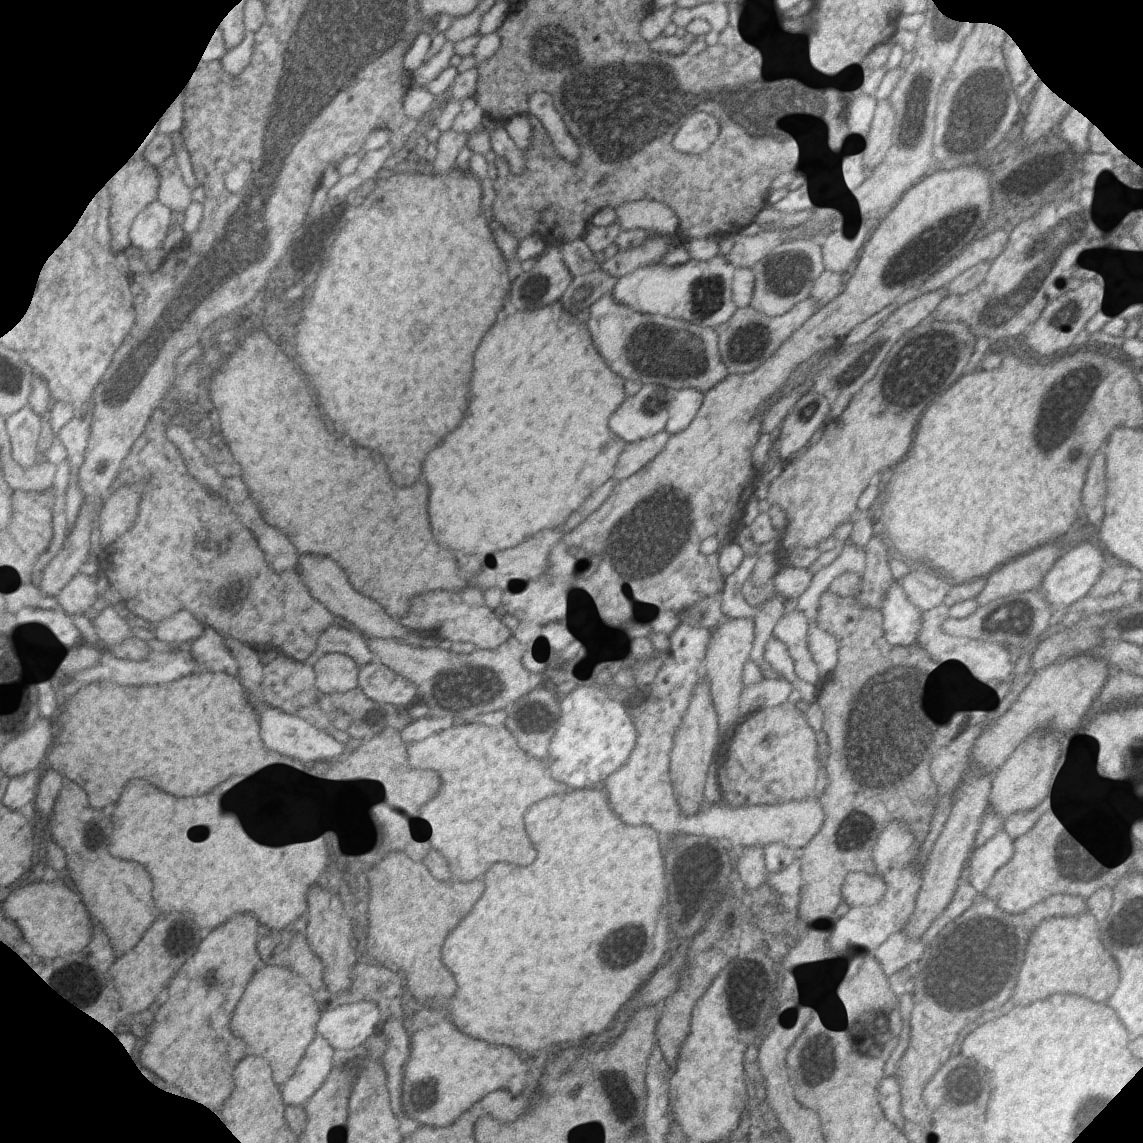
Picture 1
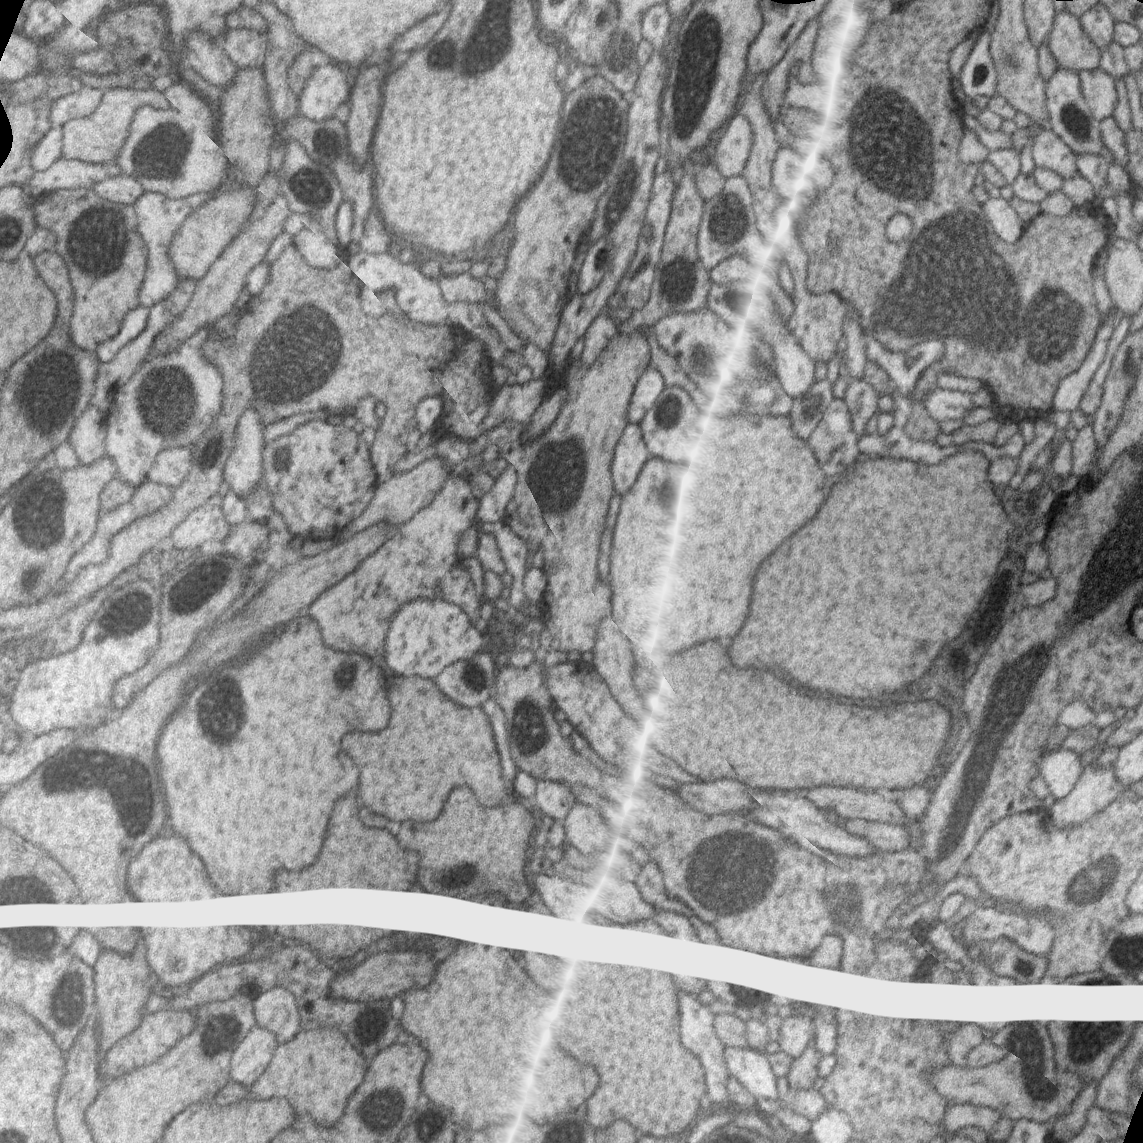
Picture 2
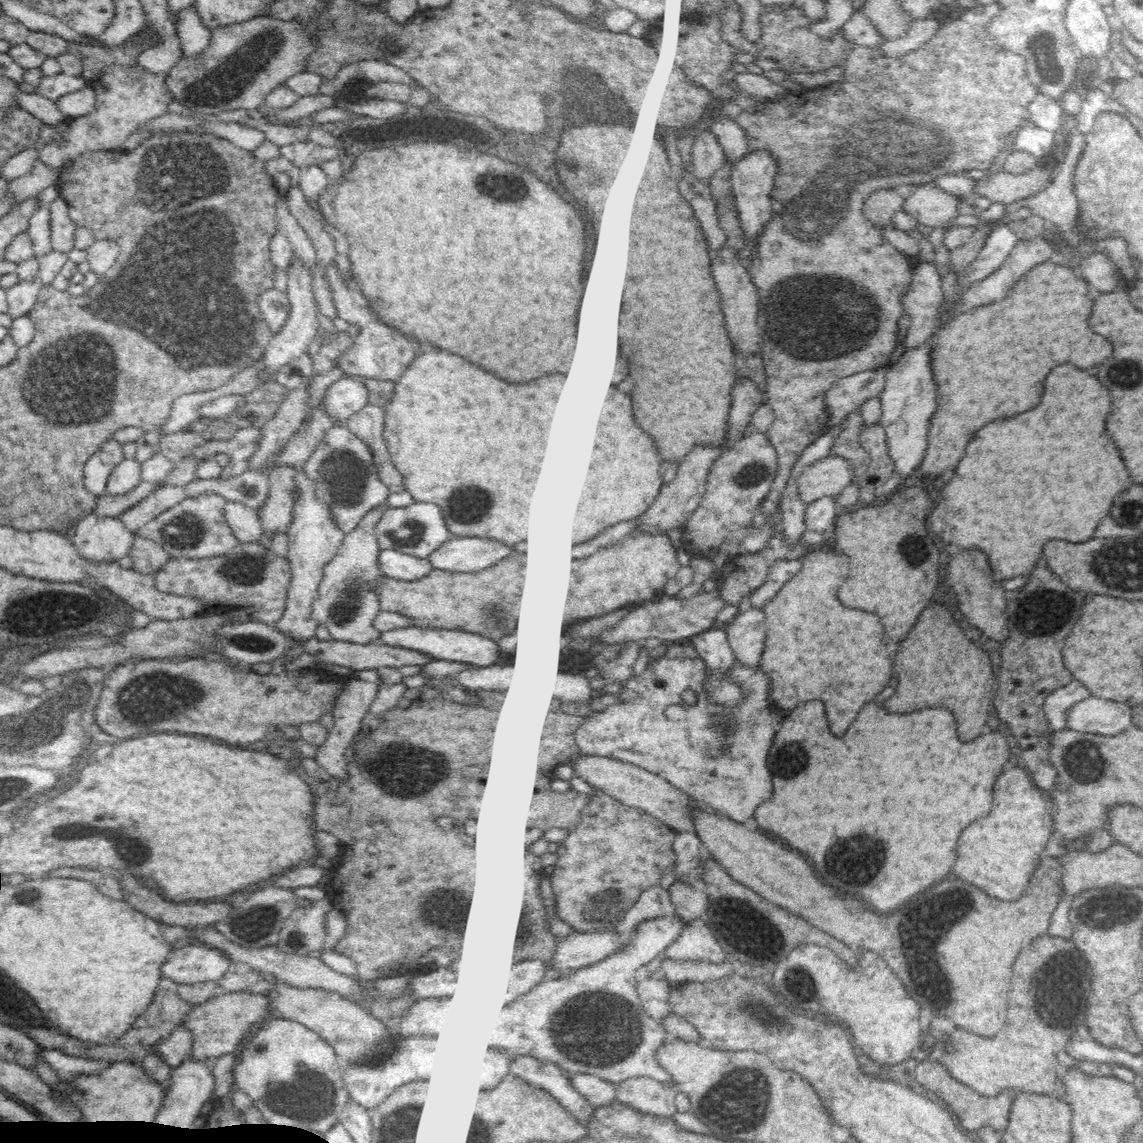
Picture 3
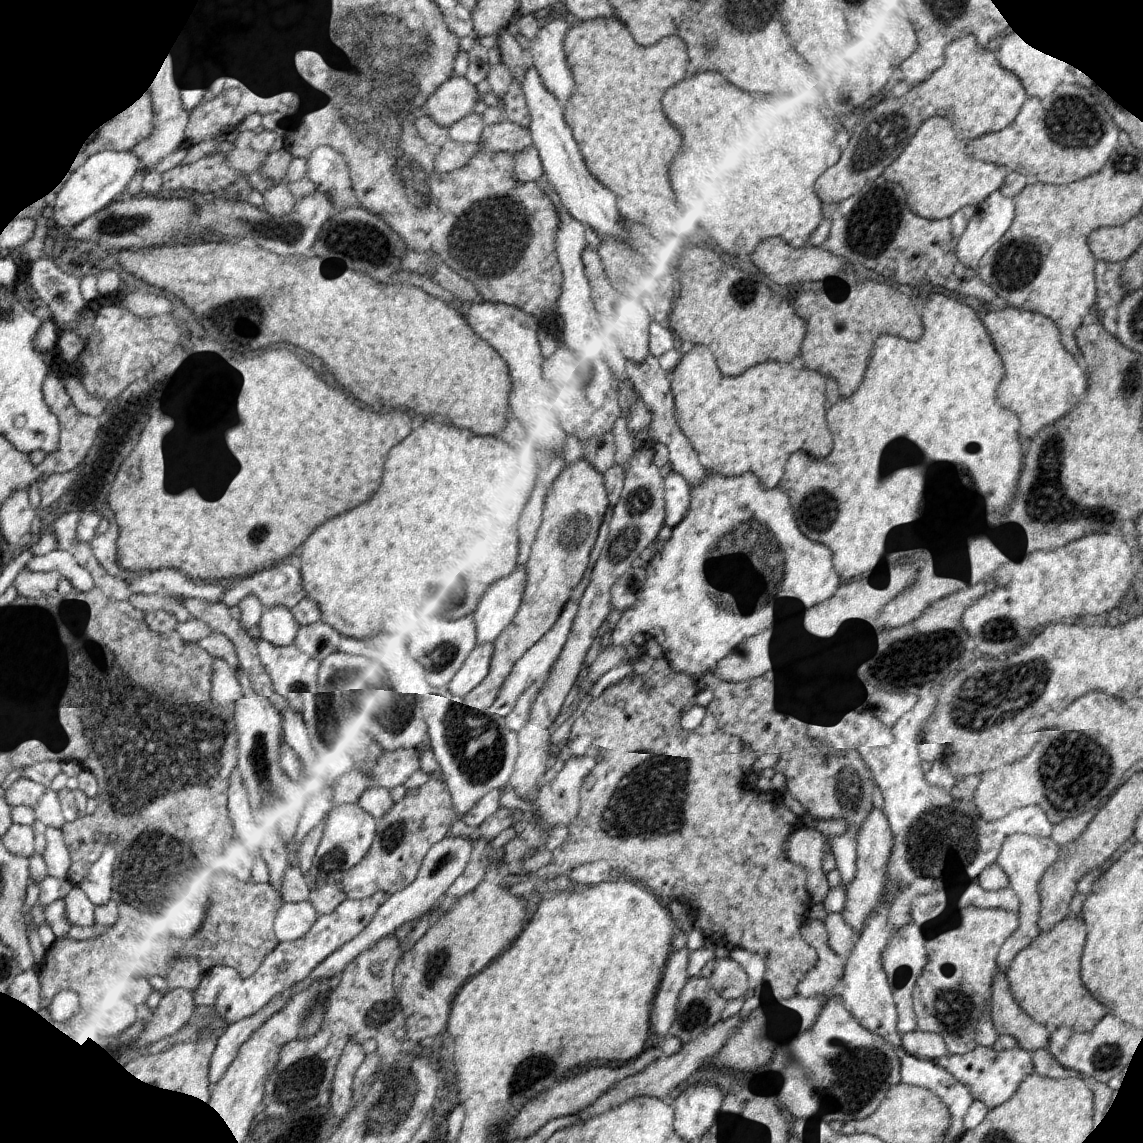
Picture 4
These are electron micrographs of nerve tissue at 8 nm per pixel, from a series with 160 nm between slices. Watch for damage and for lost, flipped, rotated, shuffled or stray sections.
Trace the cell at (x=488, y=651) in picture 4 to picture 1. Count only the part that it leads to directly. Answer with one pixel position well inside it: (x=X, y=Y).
(x=684, y=408)

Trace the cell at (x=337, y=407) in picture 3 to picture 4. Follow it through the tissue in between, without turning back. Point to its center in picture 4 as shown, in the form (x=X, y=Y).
(x=279, y=626)

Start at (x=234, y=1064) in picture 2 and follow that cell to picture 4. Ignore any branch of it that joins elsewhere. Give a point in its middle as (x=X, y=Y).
(x=993, y=218)

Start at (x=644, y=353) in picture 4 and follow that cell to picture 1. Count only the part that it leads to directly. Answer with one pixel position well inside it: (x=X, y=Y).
(x=333, y=673)

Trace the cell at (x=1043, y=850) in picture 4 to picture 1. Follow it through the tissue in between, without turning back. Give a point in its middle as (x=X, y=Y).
(x=896, y=954)

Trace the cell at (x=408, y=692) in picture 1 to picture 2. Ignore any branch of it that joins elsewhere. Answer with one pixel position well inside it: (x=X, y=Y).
(x=554, y=799)

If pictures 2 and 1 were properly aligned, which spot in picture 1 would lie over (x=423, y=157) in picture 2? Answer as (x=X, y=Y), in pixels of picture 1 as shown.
(x=987, y=515)

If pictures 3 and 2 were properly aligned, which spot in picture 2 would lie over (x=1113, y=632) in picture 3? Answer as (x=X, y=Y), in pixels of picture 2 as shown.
(x=329, y=1084)

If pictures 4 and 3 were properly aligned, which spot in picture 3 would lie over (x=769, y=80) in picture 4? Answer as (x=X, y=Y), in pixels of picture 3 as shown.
(x=1128, y=433)

